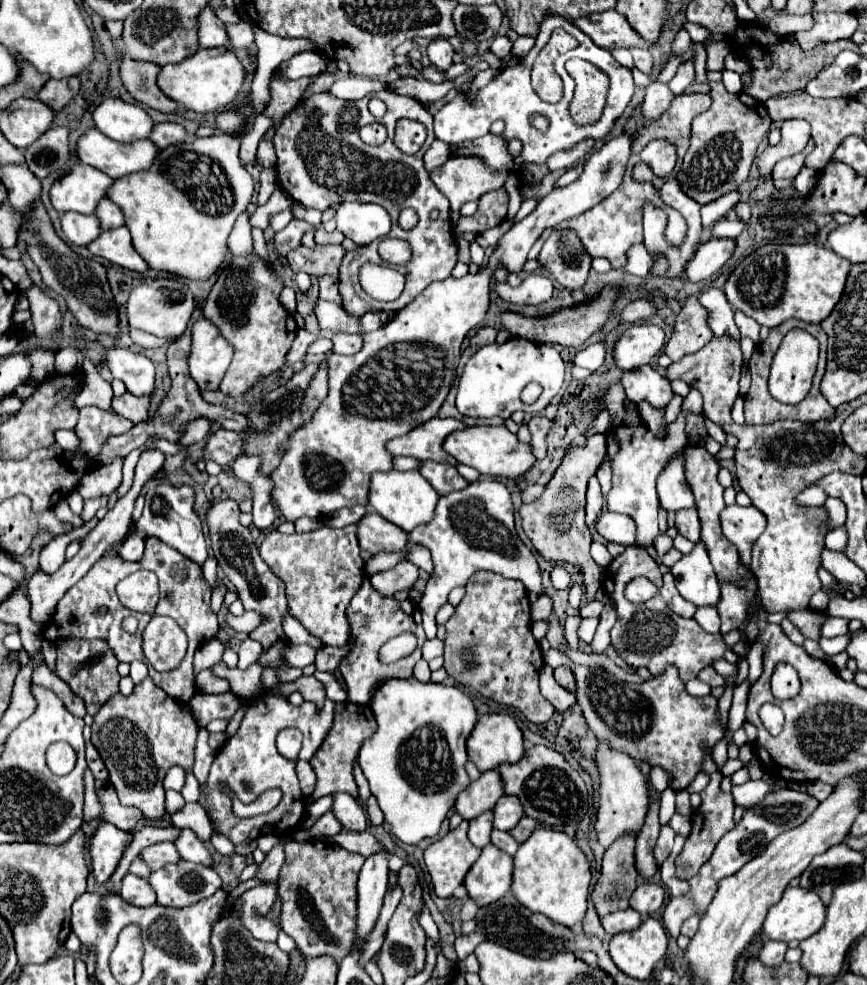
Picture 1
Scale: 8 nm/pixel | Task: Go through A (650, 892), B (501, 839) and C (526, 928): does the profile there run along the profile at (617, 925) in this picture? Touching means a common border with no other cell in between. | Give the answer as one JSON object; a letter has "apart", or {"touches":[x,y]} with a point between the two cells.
{"A":{"touches":[636,911]},"B":"apart","C":"apart"}

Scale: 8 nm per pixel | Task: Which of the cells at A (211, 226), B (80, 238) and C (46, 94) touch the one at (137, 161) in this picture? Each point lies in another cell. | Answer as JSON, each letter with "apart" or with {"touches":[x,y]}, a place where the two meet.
{"A":{"touches":[141,171]},"B":"apart","C":"apart"}

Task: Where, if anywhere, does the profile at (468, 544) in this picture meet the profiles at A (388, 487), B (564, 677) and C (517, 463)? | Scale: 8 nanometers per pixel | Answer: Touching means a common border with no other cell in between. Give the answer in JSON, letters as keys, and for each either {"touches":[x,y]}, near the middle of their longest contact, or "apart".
{"A":{"touches":[433,515]},"B":"apart","C":{"touches":[495,477]}}

